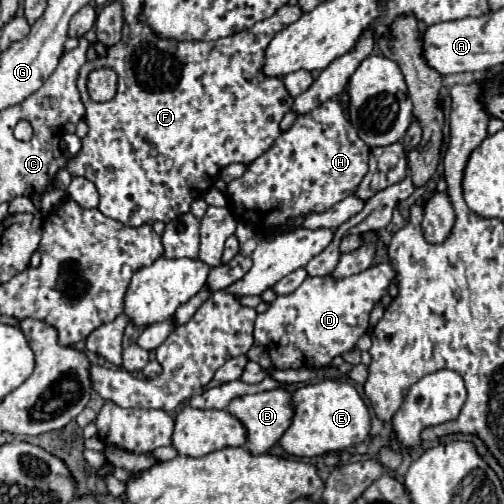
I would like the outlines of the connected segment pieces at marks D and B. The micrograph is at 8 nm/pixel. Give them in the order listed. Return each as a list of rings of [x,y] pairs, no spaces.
[[[382,263],[344,279],[334,279],[332,275],[306,277],[296,291],[278,295],[270,303],[268,311],[256,317],[254,345],[260,345],[268,351],[276,369],[300,369],[302,359],[310,369],[326,367],[336,355],[350,351],[366,333],[370,311],[374,303],[388,293],[394,275],[396,273],[392,271],[392,265]]]
[[[274,389],[274,391],[256,393],[256,395],[236,397],[236,399],[230,401],[226,411],[230,415],[234,415],[244,425],[244,429],[246,429],[246,449],[252,455],[266,453],[274,443],[278,443],[282,433],[288,429],[288,423],[292,423],[292,403],[290,403],[290,399],[292,399],[290,391]]]

